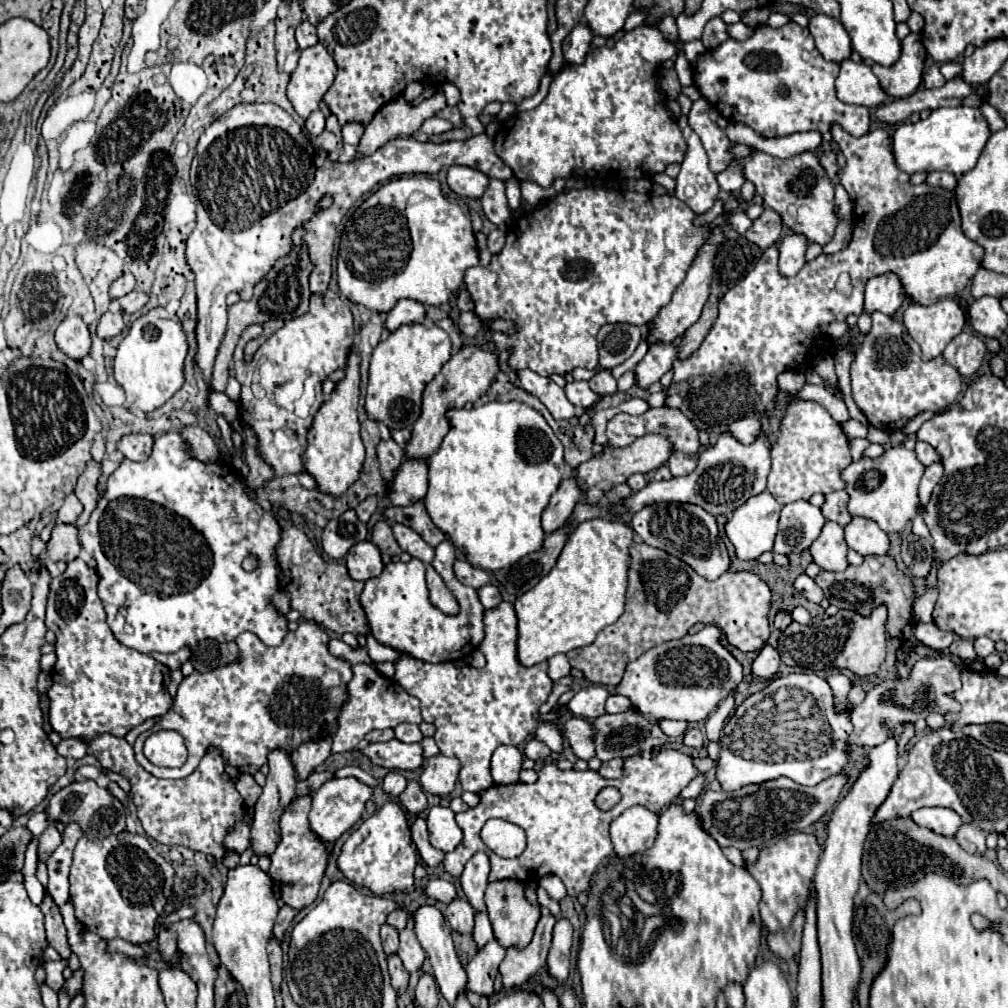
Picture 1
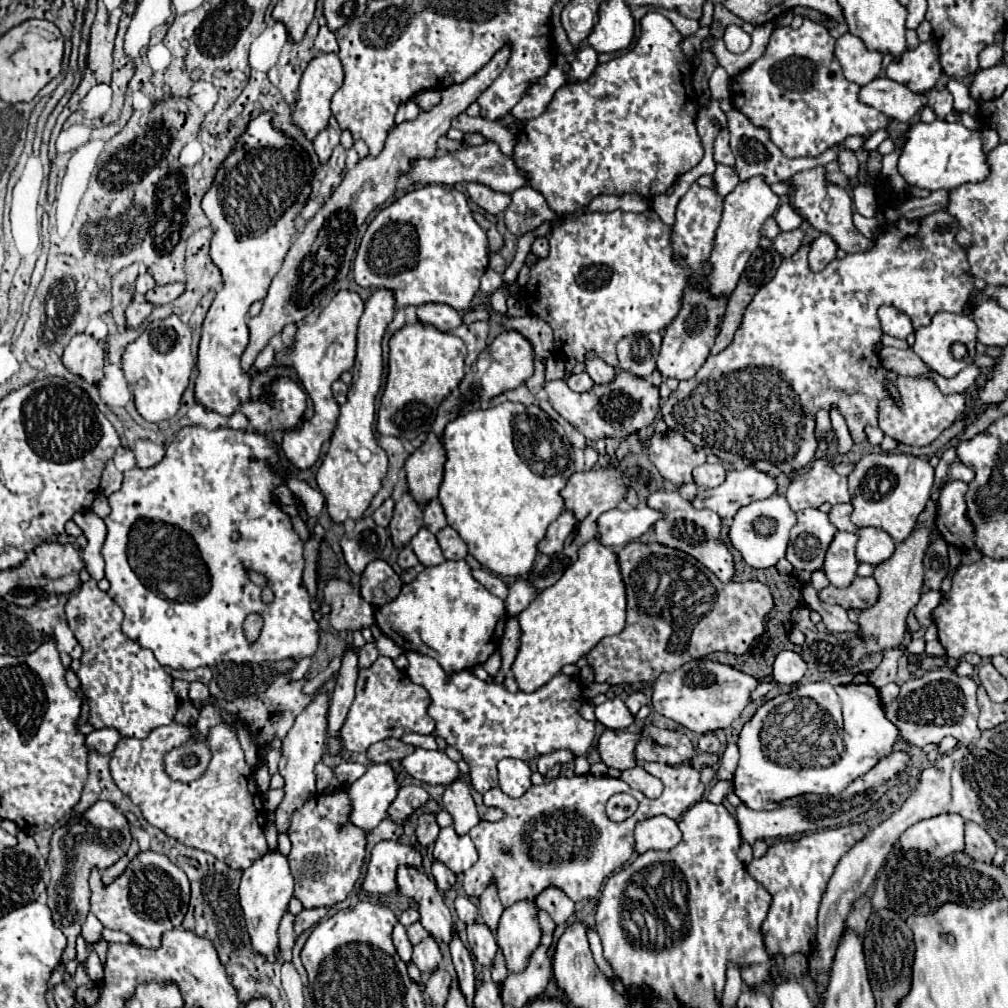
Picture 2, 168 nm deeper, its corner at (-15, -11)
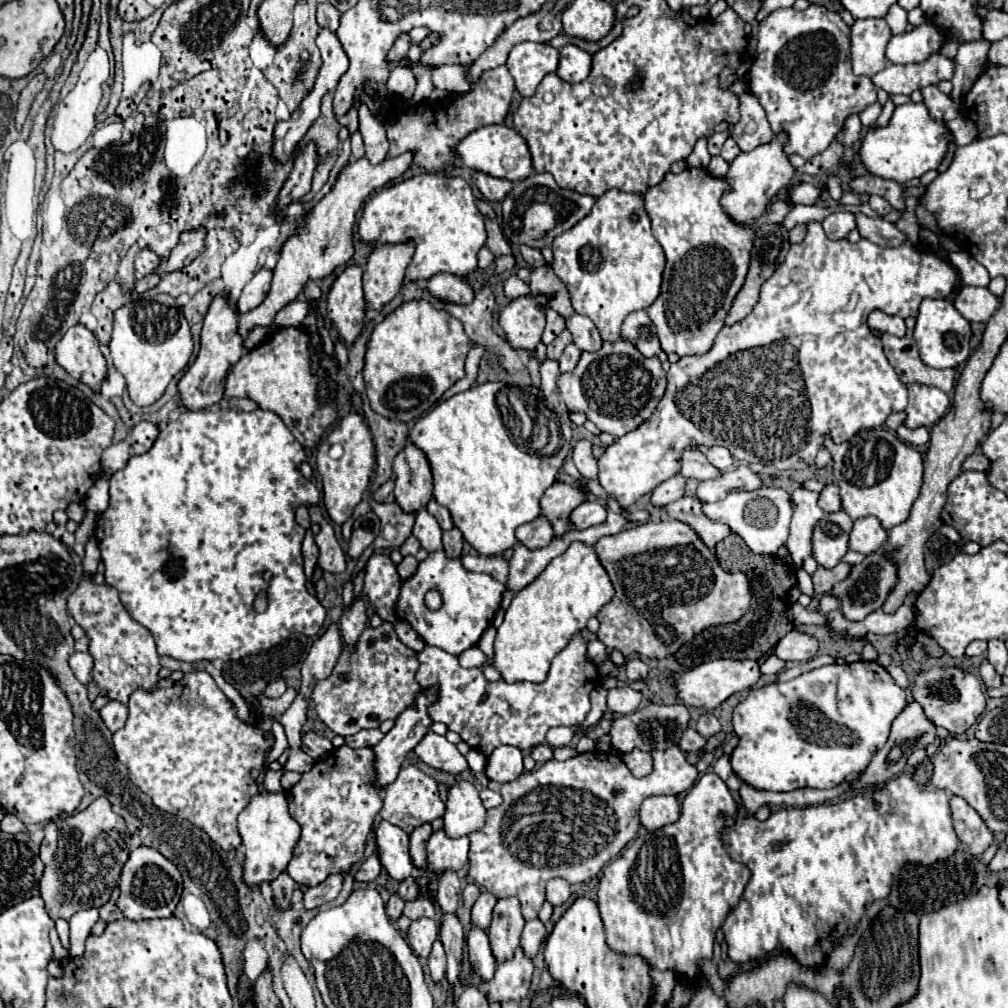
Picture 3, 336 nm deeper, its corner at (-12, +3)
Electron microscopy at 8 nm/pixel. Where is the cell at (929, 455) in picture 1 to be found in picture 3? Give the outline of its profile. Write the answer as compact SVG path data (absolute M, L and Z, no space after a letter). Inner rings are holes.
M980 451L972 453L972 455L964 461L964 465L962 465L964 471L968 471L968 469L972 469L972 471L986 471L988 467L990 467L990 461L988 461Z

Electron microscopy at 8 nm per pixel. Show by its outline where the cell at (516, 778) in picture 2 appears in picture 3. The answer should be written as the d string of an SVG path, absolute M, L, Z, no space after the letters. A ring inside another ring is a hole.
M500 745L492 751L484 773L488 779L494 779L498 783L508 783L520 777L522 771L524 771L524 765L522 765L520 749L510 745Z

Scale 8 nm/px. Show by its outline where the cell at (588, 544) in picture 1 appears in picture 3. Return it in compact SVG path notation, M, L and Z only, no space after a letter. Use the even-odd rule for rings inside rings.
M574 541L560 557L556 557L536 581L514 595L504 623L494 641L494 667L508 683L532 681L542 683L554 655L558 655L574 635L578 635L588 619L608 605L614 597L614 587L602 567L592 545Z

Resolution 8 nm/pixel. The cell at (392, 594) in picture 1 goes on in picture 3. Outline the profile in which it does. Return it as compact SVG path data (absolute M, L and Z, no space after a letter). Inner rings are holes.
M434 551L424 561L420 561L416 573L402 583L394 611L396 619L410 623L410 627L422 637L426 645L440 647L450 655L460 655L480 641L482 633L488 629L494 613L500 607L504 591L506 587L496 579L470 573L464 569L460 559L448 559L444 551ZM430 589L436 589L442 595L442 607L436 611L428 609L424 603L424 595Z

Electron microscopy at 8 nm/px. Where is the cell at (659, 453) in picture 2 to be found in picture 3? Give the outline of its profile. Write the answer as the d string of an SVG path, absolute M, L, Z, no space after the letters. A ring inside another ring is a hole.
M686 447L686 449L682 451L680 463L682 463L680 473L682 473L684 477L694 477L694 479L698 479L698 481L706 481L706 479L714 479L714 477L720 475L720 471L718 471L716 467L712 467L712 465L706 461L704 453L702 453L700 449L696 449L696 447Z

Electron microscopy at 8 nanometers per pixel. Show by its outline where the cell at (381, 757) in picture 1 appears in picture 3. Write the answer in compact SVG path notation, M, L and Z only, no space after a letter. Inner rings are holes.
M428 731L424 739L414 747L414 753L430 767L446 771L446 773L462 773L468 769L468 763L464 755L456 749L454 743L446 741L446 737L436 735L434 731Z

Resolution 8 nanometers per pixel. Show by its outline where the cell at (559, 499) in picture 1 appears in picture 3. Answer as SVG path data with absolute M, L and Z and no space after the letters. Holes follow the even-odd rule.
M540 515L536 521L520 525L520 529L516 529L516 537L528 549L540 549L550 545L550 541L554 539L554 529L550 527L550 521Z

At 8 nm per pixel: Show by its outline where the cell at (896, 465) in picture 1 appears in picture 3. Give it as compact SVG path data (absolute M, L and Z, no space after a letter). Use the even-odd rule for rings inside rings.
M874 427L854 435L846 443L834 443L834 447L828 449L834 459L834 477L840 487L842 509L854 521L874 515L880 519L884 529L890 531L894 525L908 519L912 503L920 495L924 477L924 459L914 447L902 443L894 431Z

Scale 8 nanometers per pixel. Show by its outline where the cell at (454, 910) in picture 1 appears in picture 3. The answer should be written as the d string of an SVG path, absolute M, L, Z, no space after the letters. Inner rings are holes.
M472 927L468 933L468 955L470 955L470 965L472 969L484 979L490 981L494 977L496 971L496 959L492 955L492 947L490 947L490 937L484 929L480 927Z

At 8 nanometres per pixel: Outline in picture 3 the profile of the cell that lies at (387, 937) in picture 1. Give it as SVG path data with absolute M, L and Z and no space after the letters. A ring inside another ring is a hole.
M416 899L416 901L410 901L406 903L404 907L404 915L410 919L410 921L416 921L420 917L434 917L434 903L430 899Z

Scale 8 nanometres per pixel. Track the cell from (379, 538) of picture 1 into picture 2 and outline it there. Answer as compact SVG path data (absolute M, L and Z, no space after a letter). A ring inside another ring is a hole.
M403 547L403 549L399 551L397 563L401 565L401 569L409 569L409 567L415 567L419 561L417 561L417 555L413 553L411 547Z

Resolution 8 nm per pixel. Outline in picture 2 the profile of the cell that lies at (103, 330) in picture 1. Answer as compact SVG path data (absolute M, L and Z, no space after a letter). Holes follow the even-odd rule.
M133 301L129 307L127 307L127 325L129 327L139 327L143 323L145 317L149 317L149 313L153 311L153 305L147 303L147 301Z

